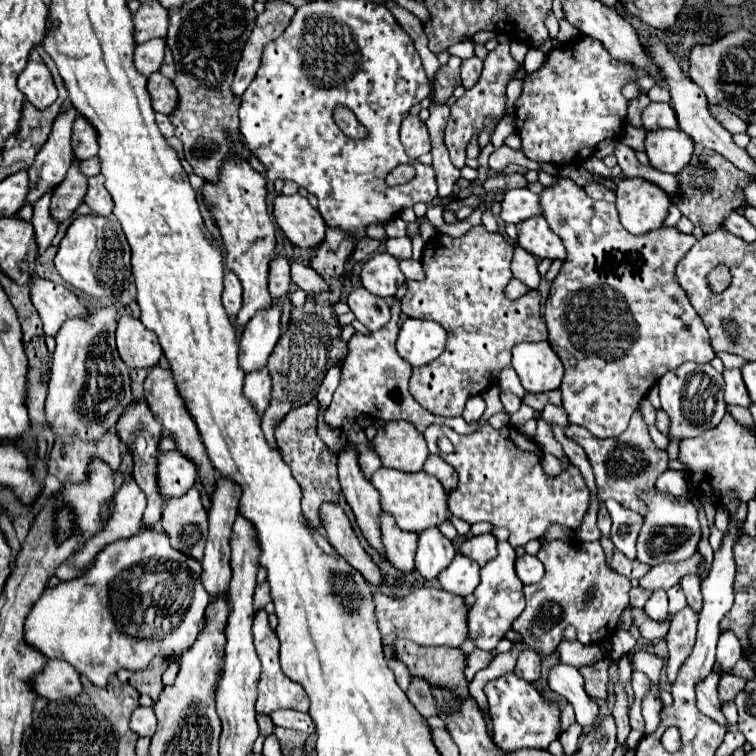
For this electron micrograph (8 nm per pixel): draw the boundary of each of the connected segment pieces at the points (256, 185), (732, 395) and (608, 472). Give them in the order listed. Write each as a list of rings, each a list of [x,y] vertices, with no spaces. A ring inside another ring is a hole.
[[[226,158],[216,184],[204,186],[204,198],[212,204],[214,218],[218,222],[224,250],[226,268],[232,270],[244,288],[244,302],[236,316],[236,326],[246,326],[248,320],[264,308],[272,306],[272,296],[268,292],[268,268],[276,246],[276,226],[266,210],[266,180],[248,162]]]
[[[724,370],[724,380],[726,380],[726,394],[724,400],[728,406],[742,406],[742,408],[750,408],[752,400],[746,392],[746,386],[742,382],[742,374],[740,370]]]
[[[636,410],[632,414],[628,430],[624,430],[620,436],[614,436],[614,438],[596,438],[586,428],[576,426],[576,424],[570,424],[566,428],[566,434],[584,448],[584,452],[592,464],[594,476],[596,476],[598,498],[602,502],[606,502],[608,498],[614,498],[622,506],[644,516],[644,512],[648,512],[648,506],[644,504],[644,500],[640,500],[638,490],[654,488],[656,478],[664,470],[668,470],[668,454],[666,454],[666,450],[656,448],[656,444],[652,442],[650,434],[648,434],[648,424],[644,422],[642,412]]]

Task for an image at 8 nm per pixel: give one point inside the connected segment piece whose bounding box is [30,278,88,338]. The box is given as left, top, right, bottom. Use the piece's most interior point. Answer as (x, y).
(55, 304)

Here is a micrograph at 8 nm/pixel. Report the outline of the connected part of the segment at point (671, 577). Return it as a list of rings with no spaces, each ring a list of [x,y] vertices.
[[[694,554],[690,560],[676,562],[676,564],[658,564],[648,570],[646,576],[640,578],[640,586],[646,590],[670,590],[674,584],[680,582],[686,574],[696,574],[700,554]]]

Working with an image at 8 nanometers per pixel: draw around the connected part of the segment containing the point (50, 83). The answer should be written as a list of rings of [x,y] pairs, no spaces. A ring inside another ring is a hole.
[[[32,60],[26,64],[24,72],[20,74],[18,88],[24,92],[28,102],[38,110],[52,106],[58,96],[50,70],[44,64],[38,64]]]

